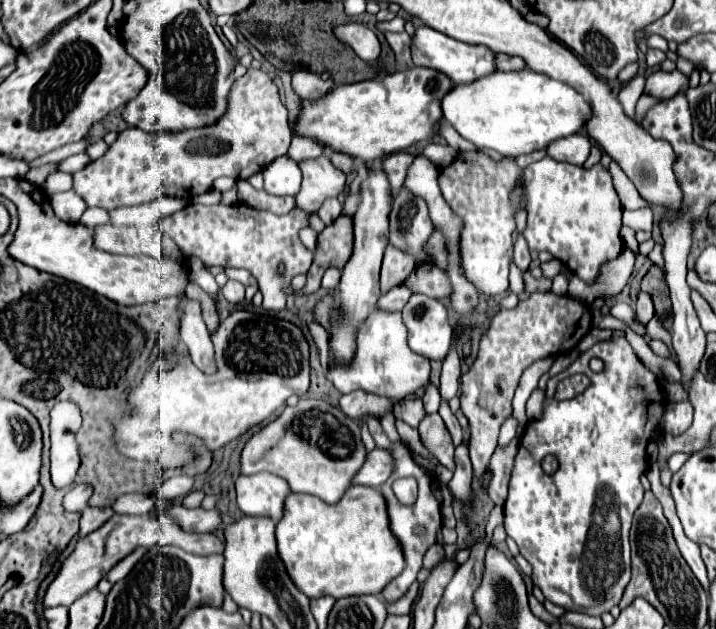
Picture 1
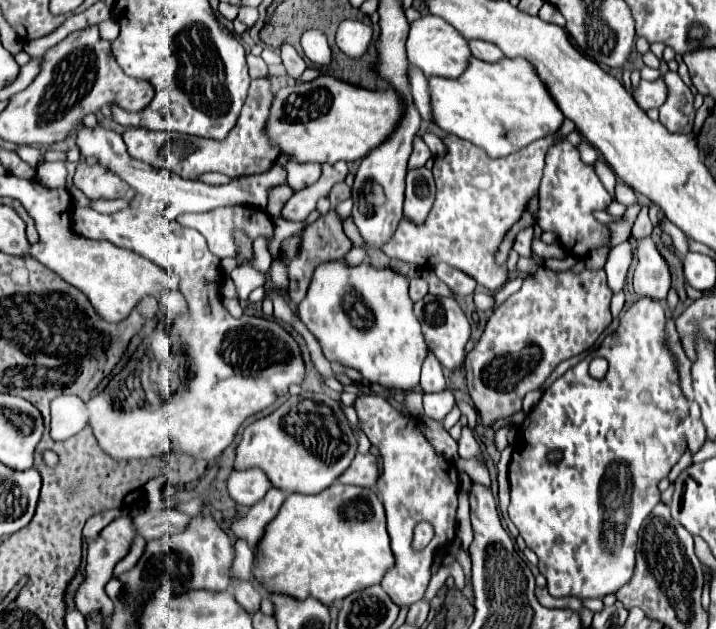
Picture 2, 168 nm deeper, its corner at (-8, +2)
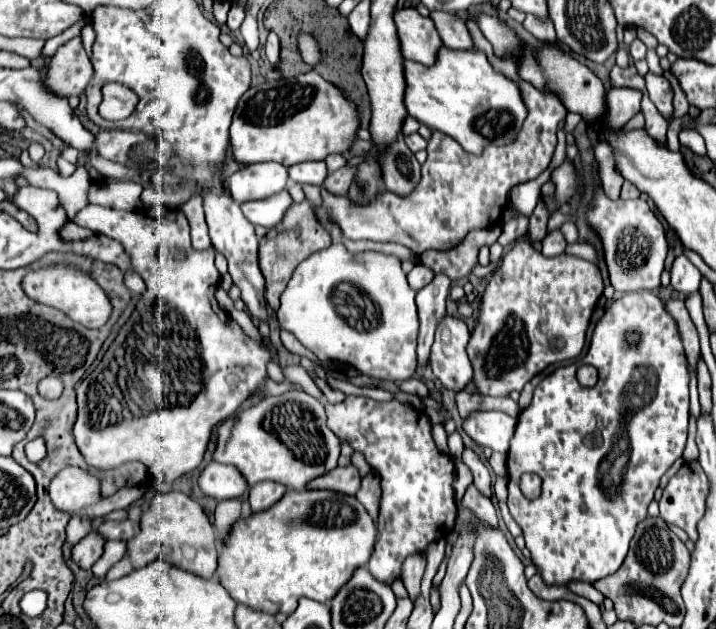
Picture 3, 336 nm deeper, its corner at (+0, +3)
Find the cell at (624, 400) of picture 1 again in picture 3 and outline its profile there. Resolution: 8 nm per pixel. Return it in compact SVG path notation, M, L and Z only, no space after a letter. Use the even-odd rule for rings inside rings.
M632 291L624 293L620 299L614 299L612 305L606 309L602 319L596 323L592 339L590 339L590 351L572 365L556 369L552 375L544 377L538 387L534 389L532 403L522 409L516 425L516 433L510 443L508 451L508 471L510 471L510 483L508 483L508 507L514 517L514 521L522 527L526 547L532 553L532 563L536 565L538 573L548 585L568 585L570 581L598 581L606 575L612 575L618 571L622 565L626 553L628 553L628 543L636 531L636 525L646 517L646 509L650 501L654 499L654 491L660 485L660 477L672 467L672 463L682 457L684 447L686 447L686 433L688 433L688 417L690 417L690 395L688 395L688 383L690 383L690 373L688 373L688 363L686 363L686 353L684 345L678 333L678 325L674 317L666 311L662 299L654 295L652 291ZM580 365L594 365L598 369L598 383L594 387L582 387L576 379L576 369ZM526 471L534 471L542 479L542 493L538 499L526 499L518 487L520 477Z

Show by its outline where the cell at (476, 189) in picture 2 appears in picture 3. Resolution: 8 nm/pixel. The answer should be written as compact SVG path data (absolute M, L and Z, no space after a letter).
M492 3L472 5L472 9L466 9L466 25L472 33L474 49L486 53L488 61L492 61L492 65L496 65L500 73L520 85L524 105L528 105L528 117L520 133L516 135L516 141L502 147L488 145L484 153L472 155L466 153L452 137L434 131L428 141L428 159L422 165L422 179L416 185L416 191L412 191L408 197L400 197L392 191L382 191L376 195L376 201L370 201L368 205L352 205L346 195L330 195L322 187L322 203L314 207L316 217L322 225L340 227L342 235L352 241L370 239L382 243L400 243L412 249L416 255L428 249L450 249L452 245L460 243L468 231L486 229L490 227L490 223L496 223L508 203L508 191L518 183L538 177L548 167L556 147L558 123L566 117L568 111L564 109L556 93L540 91L532 83L520 79L516 53L506 53L504 57L498 57L494 53L490 41L482 37L482 31L478 27L476 17L480 13L496 15L502 21L504 17Z

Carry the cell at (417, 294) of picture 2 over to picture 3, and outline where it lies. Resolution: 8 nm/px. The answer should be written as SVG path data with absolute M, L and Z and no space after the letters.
M416 263L414 269L408 273L408 283L410 283L410 287L416 289L416 291L422 289L422 287L426 287L432 279L434 279L432 269L428 269L428 267L420 265L420 263Z

